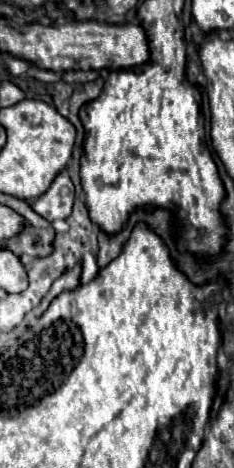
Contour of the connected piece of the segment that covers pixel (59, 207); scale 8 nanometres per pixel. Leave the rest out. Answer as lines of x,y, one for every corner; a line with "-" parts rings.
61,171
55,181
51,183
49,191
45,191
41,197
37,197
31,207
35,213
45,217
47,221
55,219
67,219
69,211
73,207
73,183
67,175
67,171

